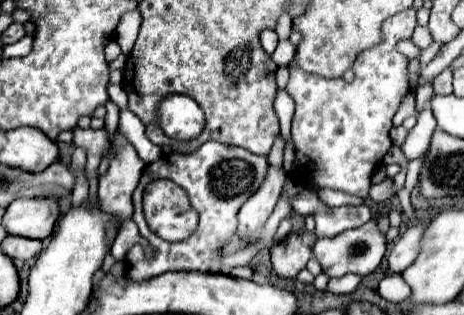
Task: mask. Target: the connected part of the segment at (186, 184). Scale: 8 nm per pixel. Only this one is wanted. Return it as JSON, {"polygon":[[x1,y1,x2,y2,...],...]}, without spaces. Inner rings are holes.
{"polygon":[[217,141,205,143,201,149,197,149,191,155,169,153,169,155,163,155,161,159,157,159,155,163,147,165,143,169,143,177,141,177,141,181,133,193,133,207,135,207,133,221,139,227,139,235,153,249,153,257,147,259,147,253,145,253,141,243,133,245,125,257,125,269,127,269,125,275,131,281,139,283,139,281,147,281,151,277,163,275,167,271,201,271,201,273,207,273,211,263,221,257,221,251,227,245,227,241,231,241,231,237,235,235,237,213,239,213,241,205,259,189,259,185,265,179,265,173,267,173,267,159,265,157,253,155,247,149,229,147,229,145,223,145],[155,179,171,179,181,189,185,189,185,193,191,201,191,207,199,215,197,229,193,231,191,237,187,237,183,241,169,243,169,241,165,241,153,233,147,233,141,197,143,197,145,185,155,181]]}

